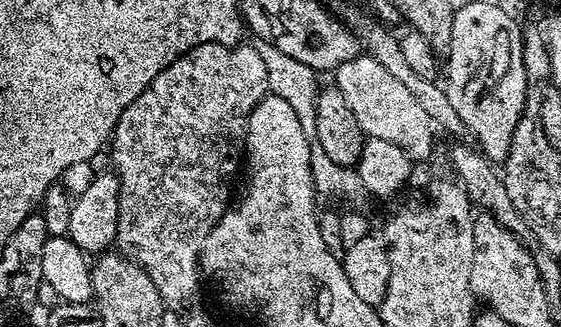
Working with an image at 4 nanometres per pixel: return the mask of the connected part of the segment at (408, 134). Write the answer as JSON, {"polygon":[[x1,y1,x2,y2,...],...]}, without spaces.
{"polygon":[[368,55,352,57,338,65,335,70,335,84,337,90,347,99,347,107,355,111,355,119,359,123,362,134,366,138,385,139,388,143,397,144,398,147,414,162,421,161,433,149,434,126,429,120,427,111,423,111,419,99,386,71,380,63]]}

